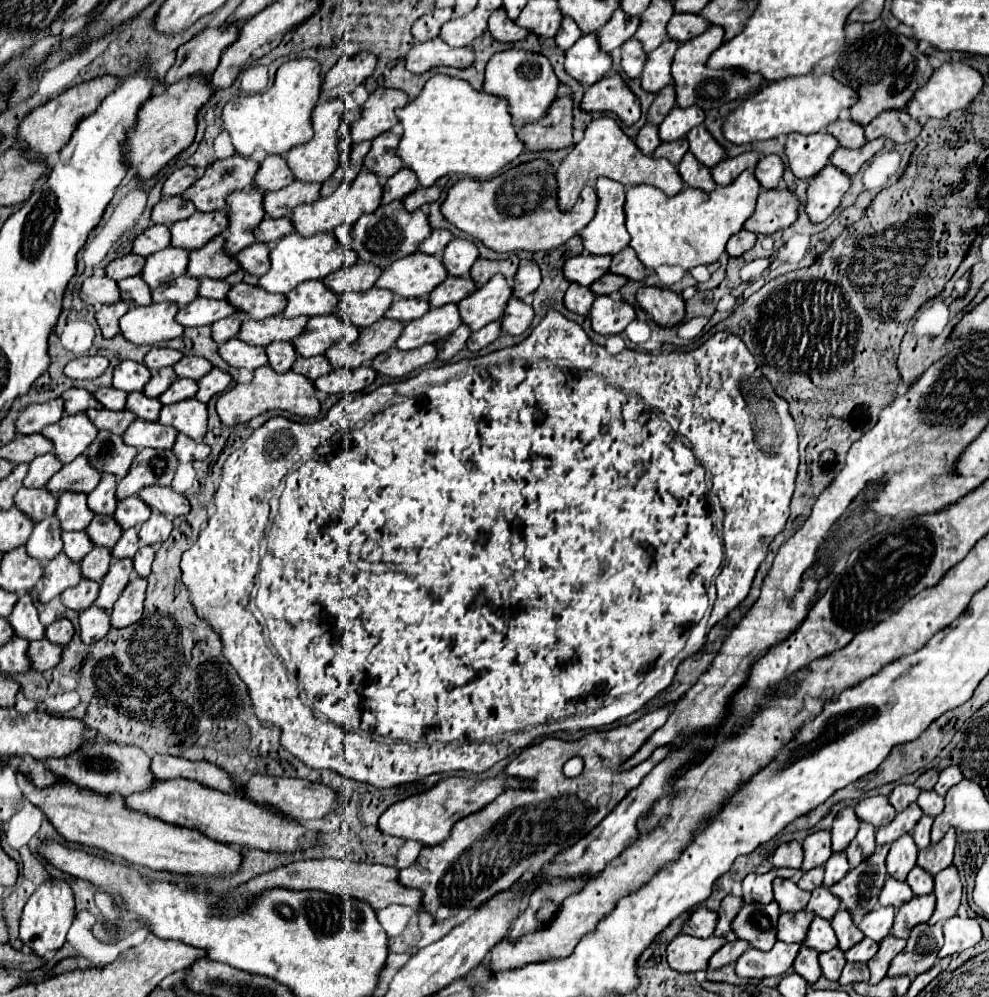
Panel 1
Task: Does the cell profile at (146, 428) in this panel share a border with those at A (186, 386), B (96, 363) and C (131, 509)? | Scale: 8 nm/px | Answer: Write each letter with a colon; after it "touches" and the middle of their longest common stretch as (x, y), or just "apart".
A: apart
B: apart
C: apart

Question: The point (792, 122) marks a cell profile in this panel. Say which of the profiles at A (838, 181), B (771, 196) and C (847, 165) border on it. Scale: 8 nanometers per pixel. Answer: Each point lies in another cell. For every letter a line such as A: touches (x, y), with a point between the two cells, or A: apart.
A: apart
B: apart
C: apart

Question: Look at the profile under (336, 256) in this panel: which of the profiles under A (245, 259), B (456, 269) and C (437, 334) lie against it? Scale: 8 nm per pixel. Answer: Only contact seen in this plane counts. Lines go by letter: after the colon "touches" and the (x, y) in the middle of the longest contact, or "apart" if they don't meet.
A: touches (269, 263)
B: apart
C: apart

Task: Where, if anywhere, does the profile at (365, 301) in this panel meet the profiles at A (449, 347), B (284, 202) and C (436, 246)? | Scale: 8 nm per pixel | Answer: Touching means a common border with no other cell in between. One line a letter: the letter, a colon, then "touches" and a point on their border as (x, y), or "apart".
A: apart
B: apart
C: apart

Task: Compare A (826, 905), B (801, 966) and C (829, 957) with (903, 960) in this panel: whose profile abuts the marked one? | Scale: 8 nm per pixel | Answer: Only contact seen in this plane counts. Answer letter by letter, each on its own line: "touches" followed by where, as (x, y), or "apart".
A: apart
B: apart
C: apart

